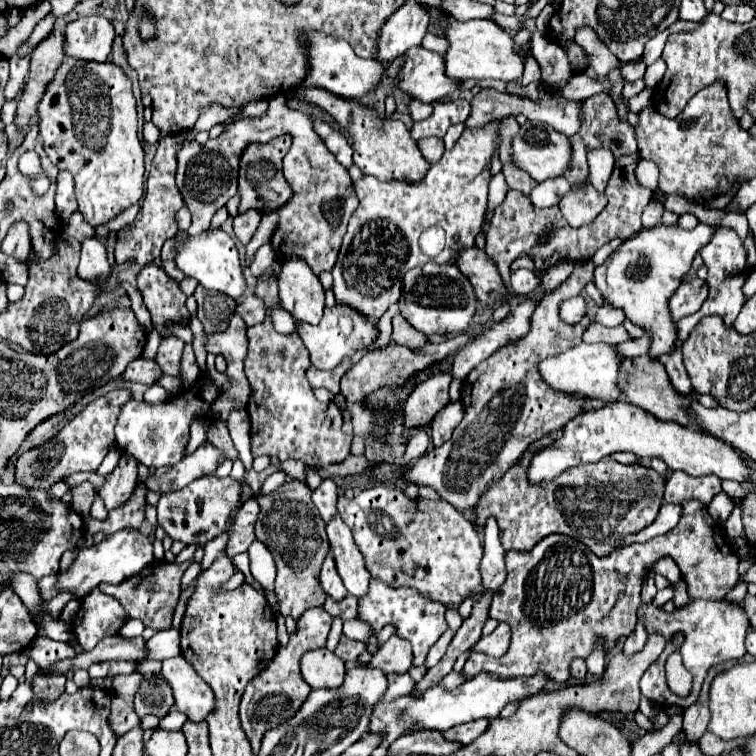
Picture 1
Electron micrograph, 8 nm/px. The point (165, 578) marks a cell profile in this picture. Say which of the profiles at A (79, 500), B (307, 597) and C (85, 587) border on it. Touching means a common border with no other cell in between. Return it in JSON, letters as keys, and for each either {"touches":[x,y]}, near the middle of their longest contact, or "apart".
{"A":"apart","B":"apart","C":{"touches":[128,577]}}

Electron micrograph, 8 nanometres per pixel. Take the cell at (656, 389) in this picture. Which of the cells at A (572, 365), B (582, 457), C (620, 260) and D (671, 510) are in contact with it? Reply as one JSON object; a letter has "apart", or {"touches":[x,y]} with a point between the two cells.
{"A":{"touches":[617,378]},"B":{"touches":[651,414]},"C":{"touches":[651,358]},"D":"apart"}

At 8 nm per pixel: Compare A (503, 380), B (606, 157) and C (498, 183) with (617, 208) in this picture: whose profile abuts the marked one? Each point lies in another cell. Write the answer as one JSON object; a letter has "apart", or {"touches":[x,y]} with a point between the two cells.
{"A":{"touches":[582,261]},"B":{"touches":[608,176]},"C":{"touches":[502,201]}}

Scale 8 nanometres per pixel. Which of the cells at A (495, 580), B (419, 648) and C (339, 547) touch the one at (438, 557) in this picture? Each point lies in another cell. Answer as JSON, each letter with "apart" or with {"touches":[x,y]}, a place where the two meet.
{"A":{"touches":[480,561]},"B":{"touches":[411,587]},"C":{"touches":[355,543]}}

